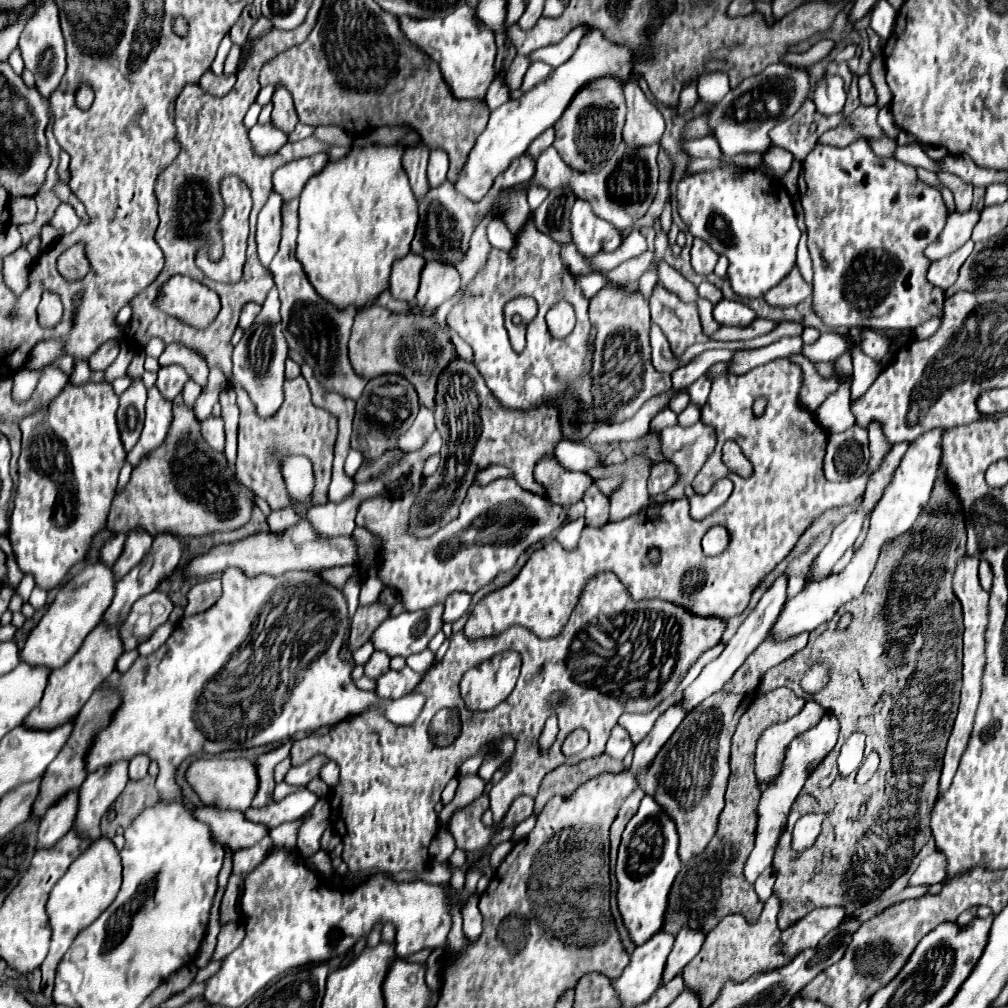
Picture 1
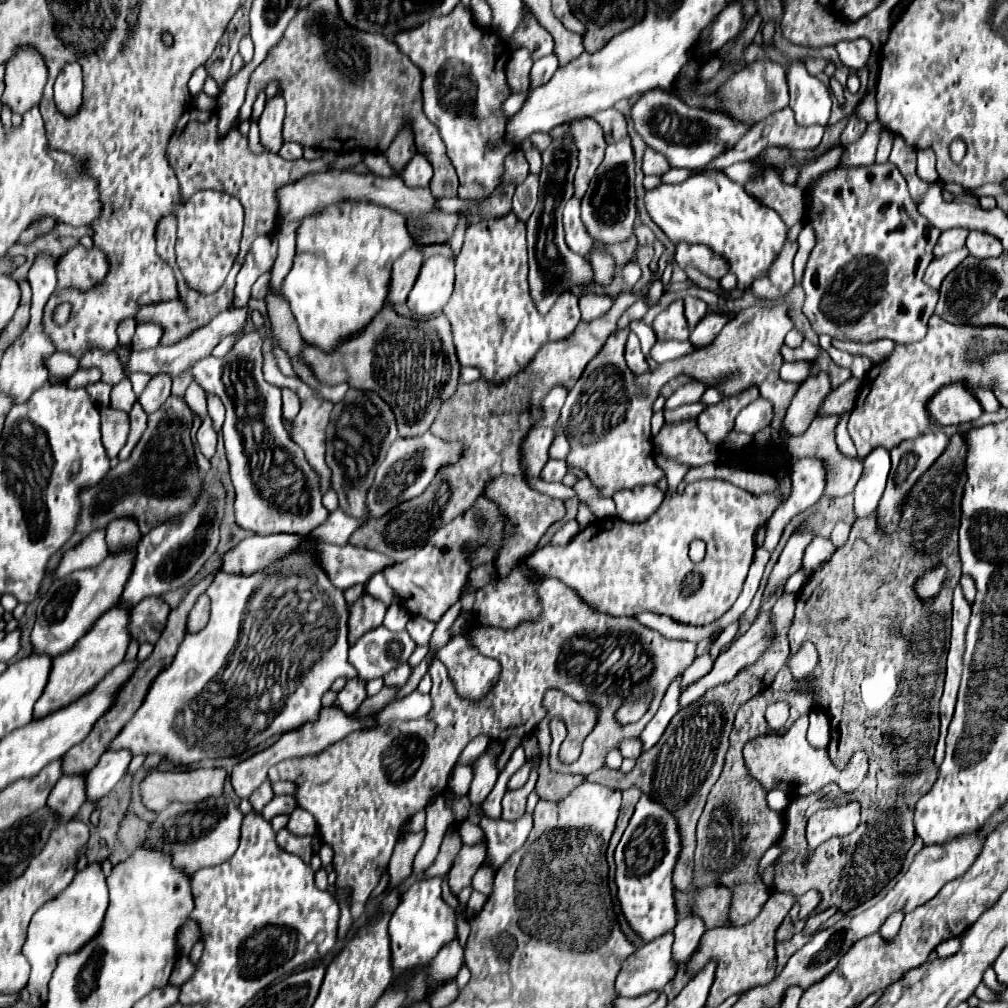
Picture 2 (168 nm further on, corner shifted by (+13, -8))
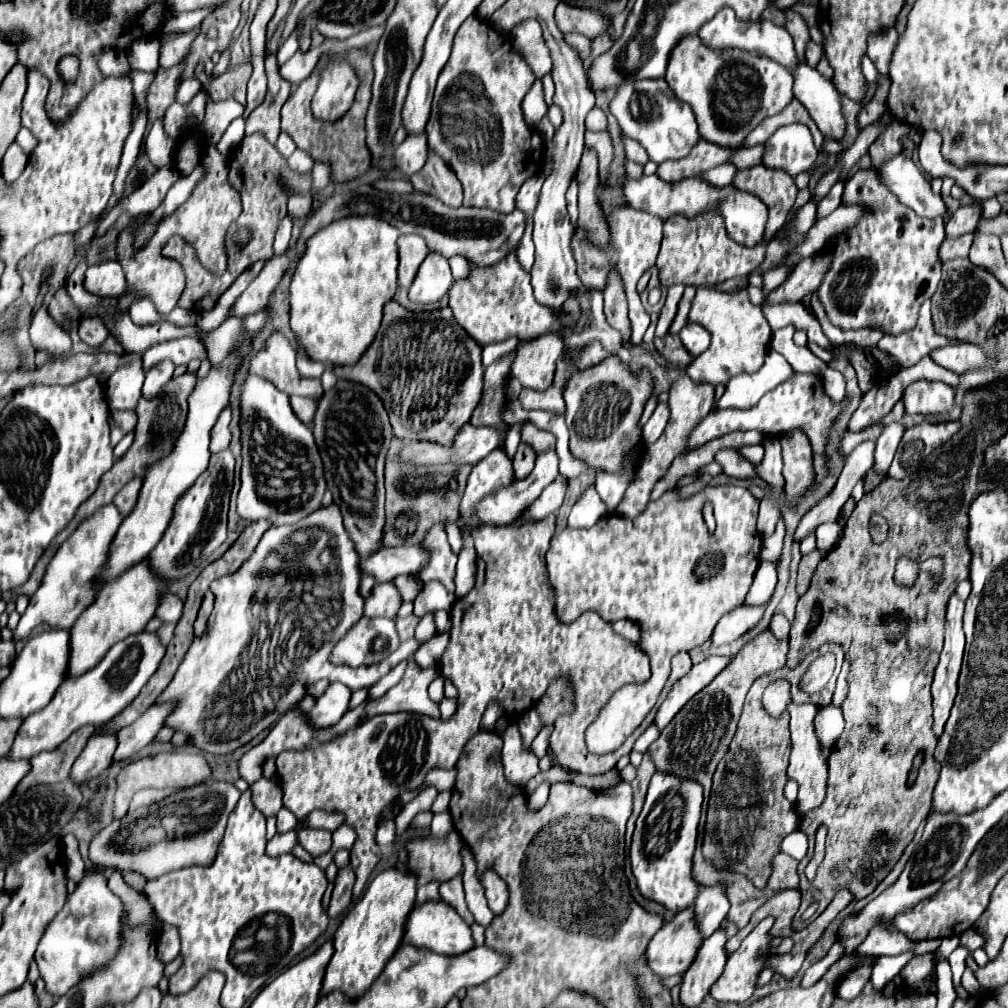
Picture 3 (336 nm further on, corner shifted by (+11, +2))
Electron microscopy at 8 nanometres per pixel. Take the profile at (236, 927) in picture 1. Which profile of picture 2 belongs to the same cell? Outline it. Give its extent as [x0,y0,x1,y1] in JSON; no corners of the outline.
[169,956,197,986]

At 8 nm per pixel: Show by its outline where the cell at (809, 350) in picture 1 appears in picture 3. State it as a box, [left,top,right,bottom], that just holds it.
[715,350,793,410]

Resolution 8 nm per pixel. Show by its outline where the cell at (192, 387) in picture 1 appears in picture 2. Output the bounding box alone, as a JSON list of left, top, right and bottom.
[171,372,193,396]

